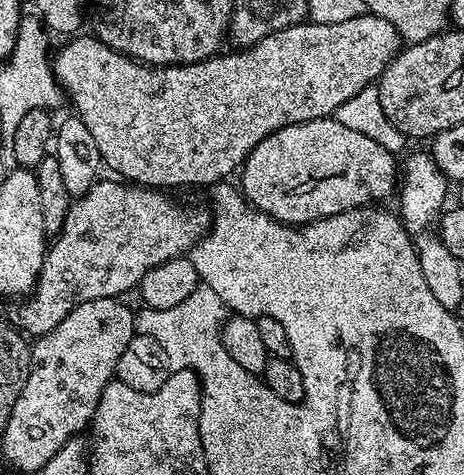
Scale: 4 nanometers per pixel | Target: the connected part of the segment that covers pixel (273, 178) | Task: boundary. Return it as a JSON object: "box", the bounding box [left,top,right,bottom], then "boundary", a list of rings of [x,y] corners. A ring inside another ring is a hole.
{"box":[239,117,399,226],"boundary":[[[336,117],[316,118],[297,126],[276,130],[263,139],[249,153],[244,166],[240,167],[239,189],[249,205],[263,211],[268,218],[284,222],[287,226],[305,226],[308,222],[318,222],[321,218],[330,218],[339,212],[380,203],[380,198],[387,197],[392,190],[394,193],[399,182],[399,162],[393,158],[396,158],[394,151],[383,148],[383,144],[375,144],[375,140],[354,132],[352,128],[346,128],[344,124],[339,124]]]}

